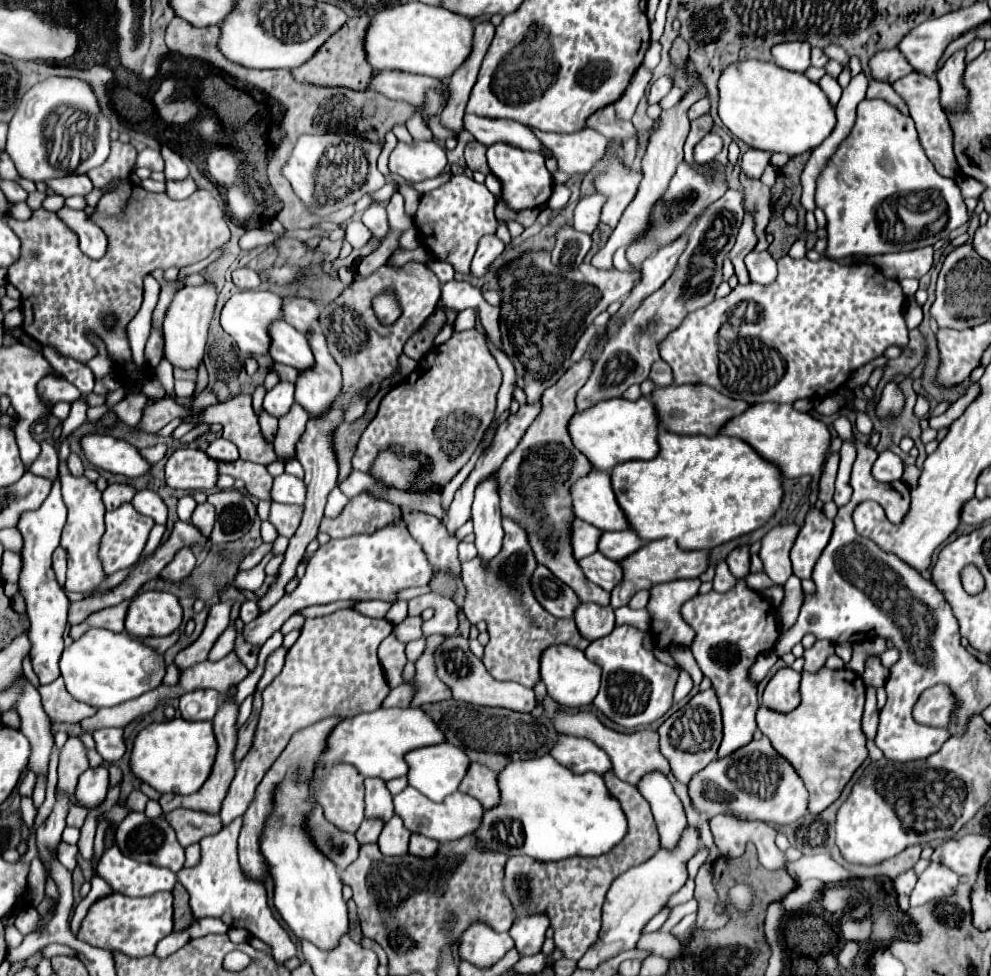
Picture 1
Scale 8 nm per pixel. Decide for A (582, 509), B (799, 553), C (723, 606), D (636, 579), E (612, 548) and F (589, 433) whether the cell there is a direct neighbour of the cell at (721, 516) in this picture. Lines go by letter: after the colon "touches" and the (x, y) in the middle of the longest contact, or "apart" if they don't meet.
A: touches (618, 501)
B: apart
C: apart
D: touches (677, 543)
E: touches (638, 535)
F: touches (642, 459)

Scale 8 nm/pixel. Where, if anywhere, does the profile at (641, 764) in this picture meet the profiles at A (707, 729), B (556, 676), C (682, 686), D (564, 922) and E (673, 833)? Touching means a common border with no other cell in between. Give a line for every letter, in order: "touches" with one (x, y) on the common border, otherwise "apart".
A: touches (660, 751)
B: touches (554, 701)
C: apart
D: touches (623, 780)
E: touches (649, 774)

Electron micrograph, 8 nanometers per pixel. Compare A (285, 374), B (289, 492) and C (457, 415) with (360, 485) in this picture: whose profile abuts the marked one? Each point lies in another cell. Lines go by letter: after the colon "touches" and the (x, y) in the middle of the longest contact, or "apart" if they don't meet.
A: apart
B: apart
C: touches (362, 471)

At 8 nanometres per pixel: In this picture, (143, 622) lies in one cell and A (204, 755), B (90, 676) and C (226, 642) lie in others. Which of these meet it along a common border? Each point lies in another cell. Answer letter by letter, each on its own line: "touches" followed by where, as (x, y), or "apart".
A: apart
B: touches (131, 634)
C: apart

